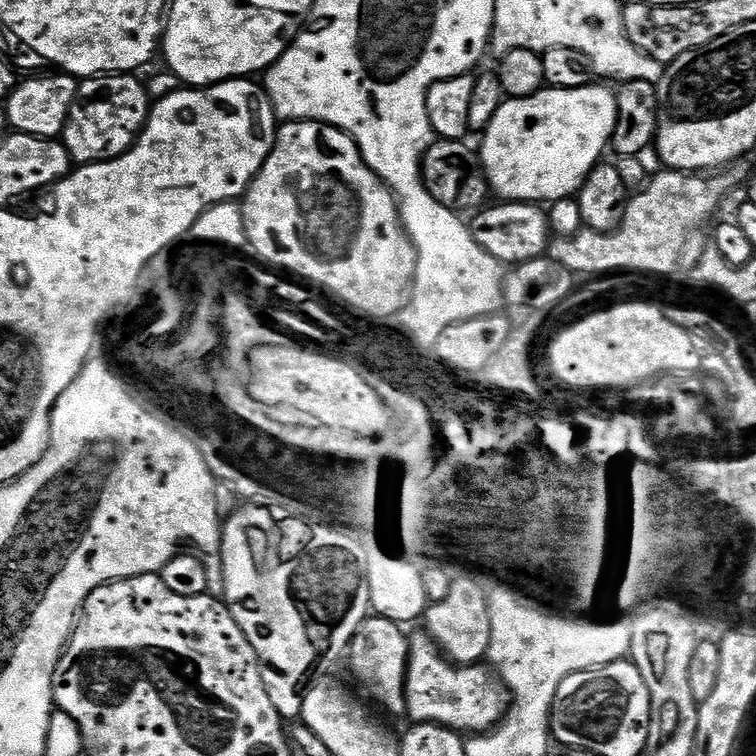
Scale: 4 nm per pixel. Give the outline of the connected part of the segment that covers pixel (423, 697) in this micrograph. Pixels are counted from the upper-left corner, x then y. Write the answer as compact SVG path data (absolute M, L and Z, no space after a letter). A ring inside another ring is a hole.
M420 630L408 642L408 669L404 683L406 694L406 716L409 721L418 724L440 724L443 728L452 728L461 734L487 734L508 715L510 693L503 683L487 667L480 664L459 665L452 663L436 647L427 631Z

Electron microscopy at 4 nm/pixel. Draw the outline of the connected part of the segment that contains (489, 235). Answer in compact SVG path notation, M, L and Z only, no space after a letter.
M496 202L477 211L470 220L472 237L505 266L525 264L527 260L543 257L550 243L548 213L536 202Z

